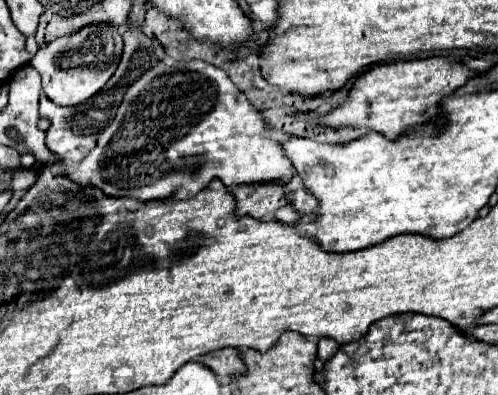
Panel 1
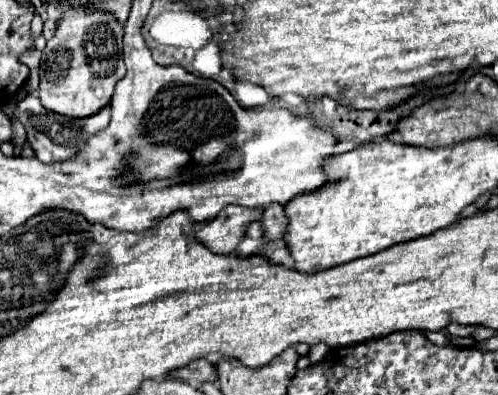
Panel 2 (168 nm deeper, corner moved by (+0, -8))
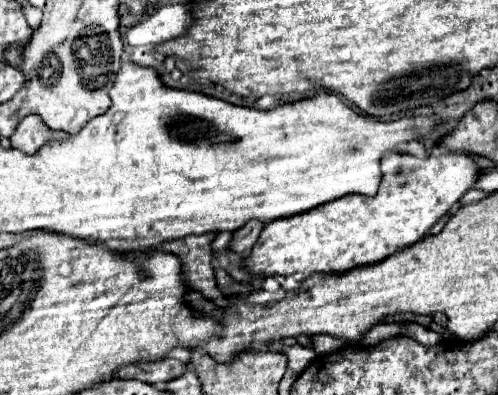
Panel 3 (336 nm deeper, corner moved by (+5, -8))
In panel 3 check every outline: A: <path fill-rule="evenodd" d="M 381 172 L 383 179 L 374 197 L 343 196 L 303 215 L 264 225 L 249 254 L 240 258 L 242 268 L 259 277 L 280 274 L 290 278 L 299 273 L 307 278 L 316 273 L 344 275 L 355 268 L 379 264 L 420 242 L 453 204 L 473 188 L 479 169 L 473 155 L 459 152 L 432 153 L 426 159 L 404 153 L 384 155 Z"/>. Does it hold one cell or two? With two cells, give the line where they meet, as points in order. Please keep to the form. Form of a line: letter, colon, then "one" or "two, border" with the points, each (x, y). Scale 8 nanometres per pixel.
A: one

